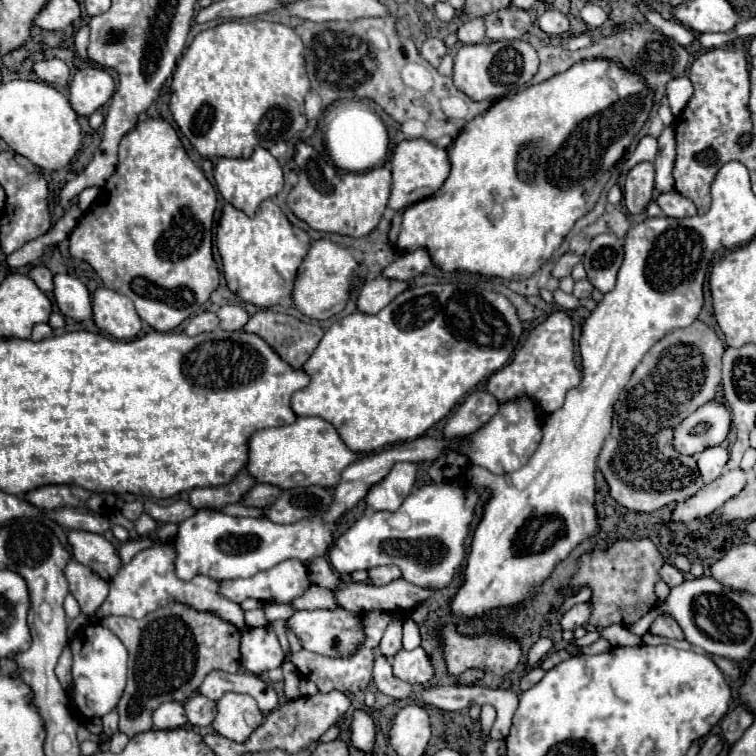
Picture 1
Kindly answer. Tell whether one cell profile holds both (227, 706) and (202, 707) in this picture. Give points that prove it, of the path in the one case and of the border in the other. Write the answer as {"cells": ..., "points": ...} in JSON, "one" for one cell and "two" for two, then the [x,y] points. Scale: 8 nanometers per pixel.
{"cells":"two","points":[[210,728],[211,724],[214,722],[214,719],[217,715],[217,702]]}

